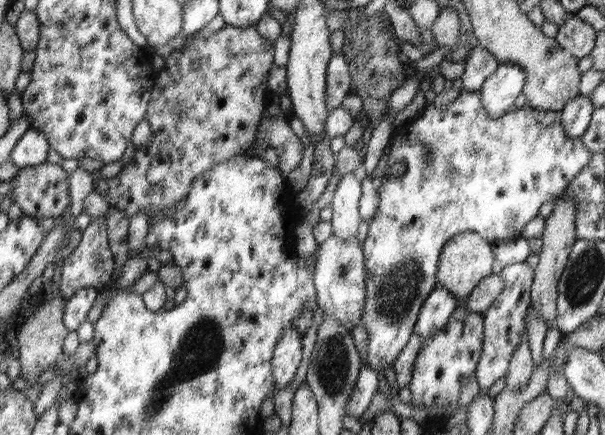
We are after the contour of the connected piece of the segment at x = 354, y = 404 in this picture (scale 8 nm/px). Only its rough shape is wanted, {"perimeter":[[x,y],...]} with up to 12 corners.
{"perimeter":[[366,366],[350,396],[348,413],[360,418],[378,393],[378,370]]}

